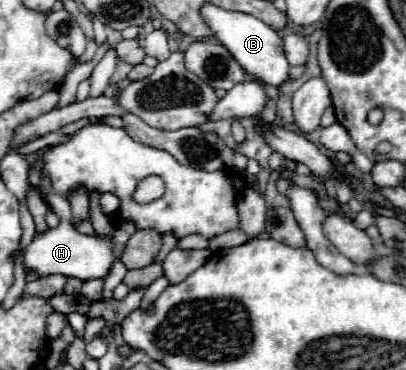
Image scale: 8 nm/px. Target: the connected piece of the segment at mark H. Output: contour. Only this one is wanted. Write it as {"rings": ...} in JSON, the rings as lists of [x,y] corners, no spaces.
{"rings":[[[41,174],[41,184],[39,184],[41,194],[49,200],[51,208],[61,208],[61,224],[53,230],[47,230],[45,234],[39,234],[33,238],[33,242],[25,250],[25,260],[23,266],[35,270],[39,276],[47,274],[63,274],[63,276],[73,276],[79,280],[93,280],[93,278],[107,278],[113,264],[117,262],[117,254],[113,250],[113,240],[109,236],[87,236],[81,234],[73,228],[71,224],[71,206],[69,200],[51,188],[51,178],[49,174]]]}

